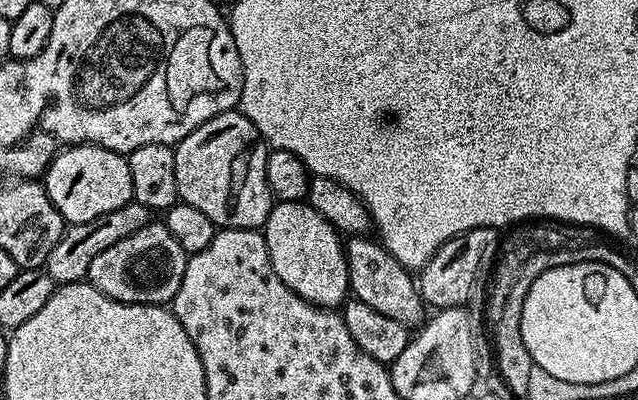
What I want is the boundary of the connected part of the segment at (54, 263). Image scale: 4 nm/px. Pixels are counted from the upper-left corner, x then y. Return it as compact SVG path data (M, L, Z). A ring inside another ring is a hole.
M133 202L120 206L120 210L111 210L109 214L100 214L100 218L92 218L92 222L80 222L71 224L66 233L56 242L52 254L48 254L44 271L53 279L55 285L76 284L86 280L88 266L100 250L108 250L108 246L116 246L116 242L136 234L152 220L152 209L148 206L140 206Z

